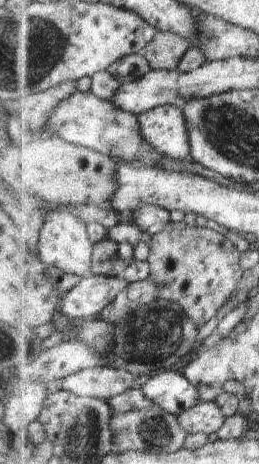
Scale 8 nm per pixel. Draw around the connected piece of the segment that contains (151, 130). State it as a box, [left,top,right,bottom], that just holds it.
[139,105,192,160]

